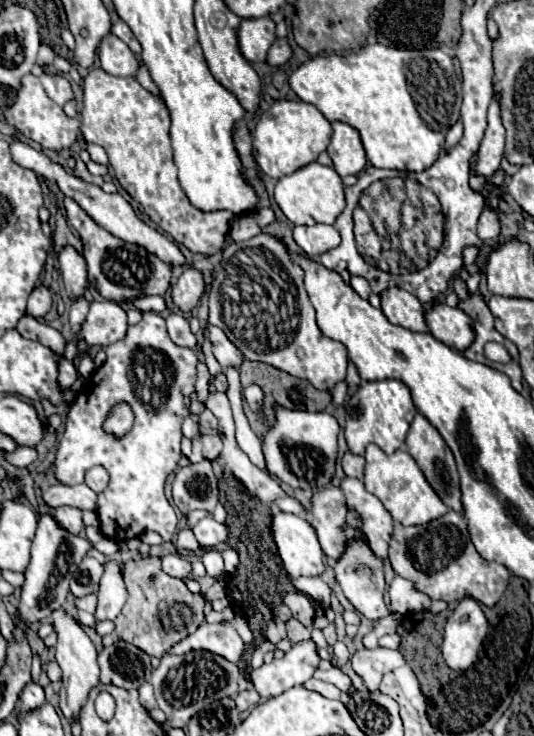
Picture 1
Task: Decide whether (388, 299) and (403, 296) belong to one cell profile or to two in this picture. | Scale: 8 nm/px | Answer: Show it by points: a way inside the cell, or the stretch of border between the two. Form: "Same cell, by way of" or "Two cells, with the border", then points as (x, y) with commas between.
Same cell, by way of (395, 296)

